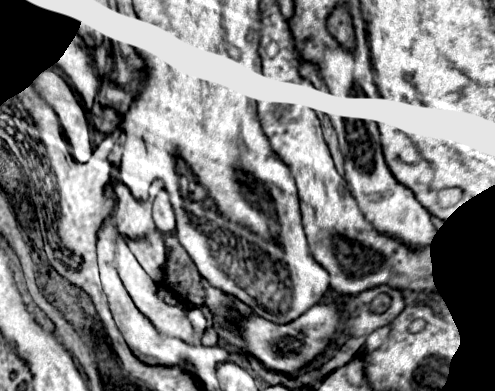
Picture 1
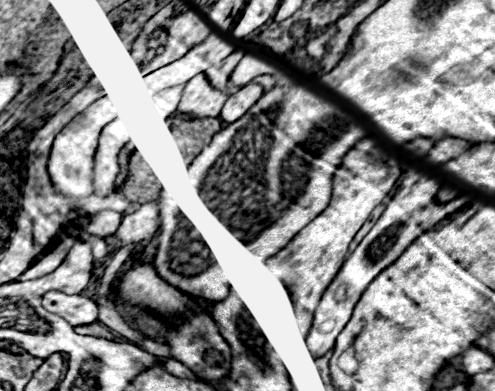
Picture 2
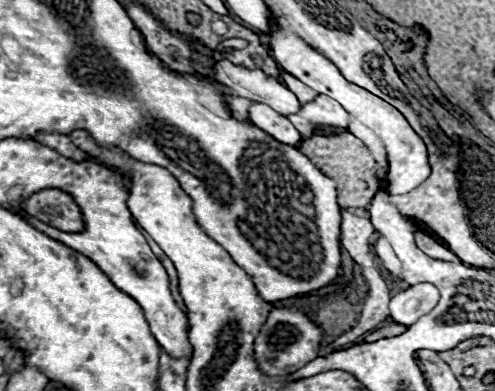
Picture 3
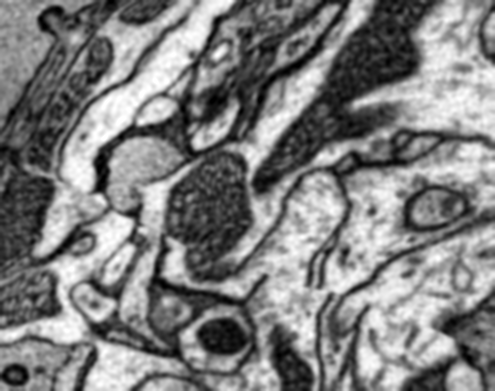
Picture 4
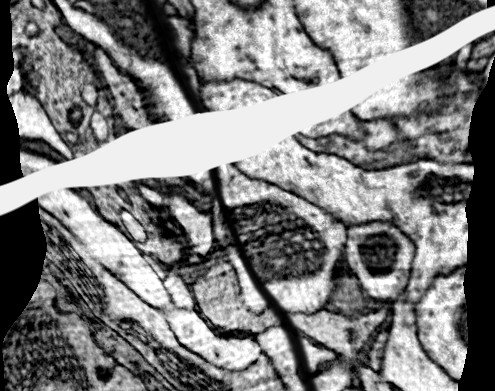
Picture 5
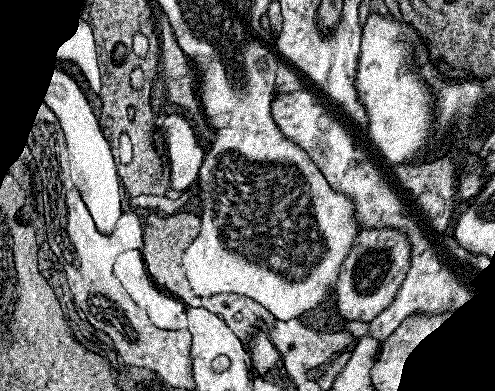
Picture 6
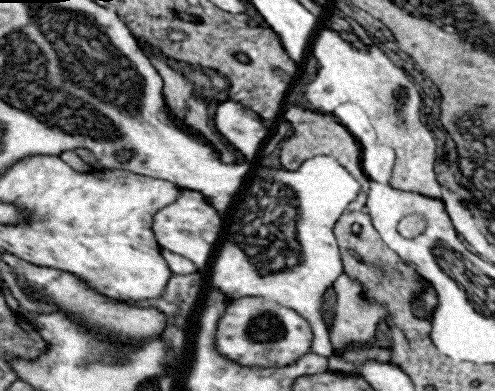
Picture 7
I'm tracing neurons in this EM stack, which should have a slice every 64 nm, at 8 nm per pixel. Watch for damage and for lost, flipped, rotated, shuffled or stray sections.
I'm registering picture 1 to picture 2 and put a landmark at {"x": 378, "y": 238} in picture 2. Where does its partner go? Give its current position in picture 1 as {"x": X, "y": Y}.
{"x": 350, "y": 138}

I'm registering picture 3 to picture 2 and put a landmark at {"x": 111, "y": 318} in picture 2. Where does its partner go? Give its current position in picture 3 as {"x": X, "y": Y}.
{"x": 374, "y": 316}

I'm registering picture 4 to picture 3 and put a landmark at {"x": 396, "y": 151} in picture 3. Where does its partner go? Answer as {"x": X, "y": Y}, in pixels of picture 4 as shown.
{"x": 86, "y": 154}

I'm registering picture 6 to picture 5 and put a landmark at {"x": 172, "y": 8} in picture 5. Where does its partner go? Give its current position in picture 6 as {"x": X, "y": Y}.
{"x": 265, "y": 22}

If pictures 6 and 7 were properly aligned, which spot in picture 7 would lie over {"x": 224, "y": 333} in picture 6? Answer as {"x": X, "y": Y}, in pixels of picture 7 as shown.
{"x": 380, "y": 222}

